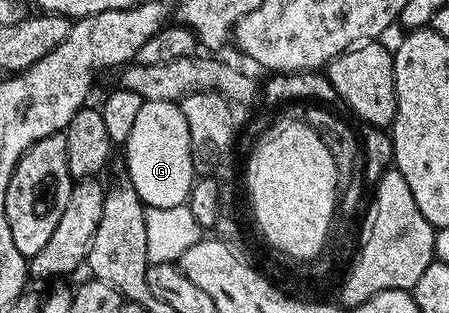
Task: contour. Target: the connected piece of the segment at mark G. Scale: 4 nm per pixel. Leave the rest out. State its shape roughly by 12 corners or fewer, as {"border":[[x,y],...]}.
{"border":[[174,101],[142,103],[123,145],[150,208],[189,199],[195,173]]}

